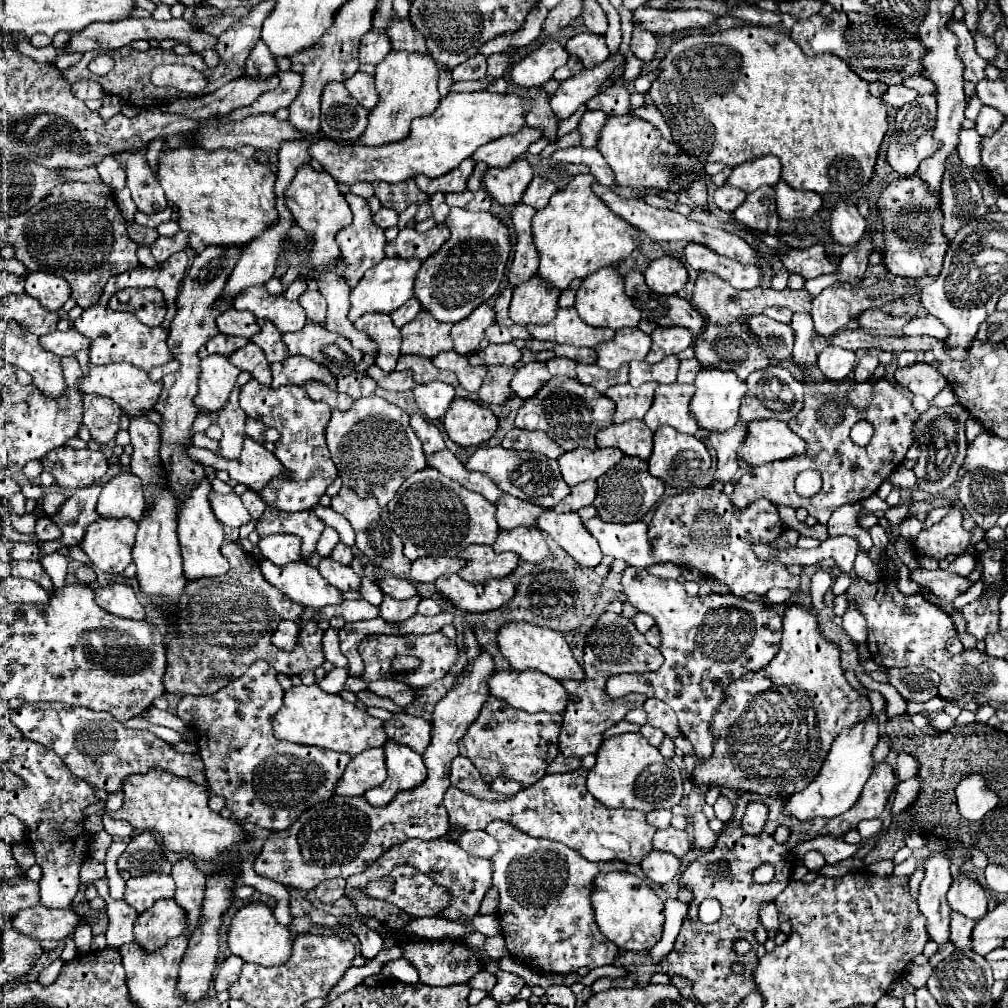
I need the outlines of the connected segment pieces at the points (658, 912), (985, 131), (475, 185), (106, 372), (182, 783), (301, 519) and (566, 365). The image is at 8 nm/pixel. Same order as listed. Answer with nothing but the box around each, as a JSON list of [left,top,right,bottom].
[[591,871,663,951],[975,105,1005,135],[467,161,487,191],[79,363,161,417],[115,769,249,861],[256,509,325,563],[547,357,577,377]]

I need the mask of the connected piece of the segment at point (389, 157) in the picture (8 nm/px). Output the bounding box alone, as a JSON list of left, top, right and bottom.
[309,93,525,185]

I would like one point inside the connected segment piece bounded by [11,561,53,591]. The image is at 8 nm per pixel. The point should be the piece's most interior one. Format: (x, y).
(32, 569)

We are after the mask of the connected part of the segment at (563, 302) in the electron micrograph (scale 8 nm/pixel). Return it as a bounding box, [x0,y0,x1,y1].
[559,279,583,307]

